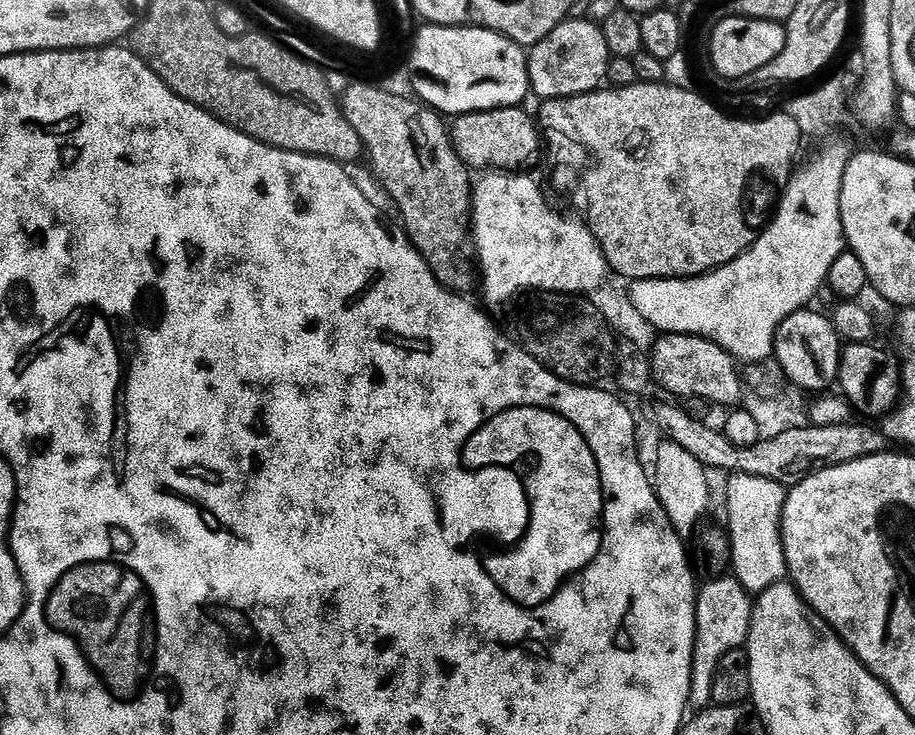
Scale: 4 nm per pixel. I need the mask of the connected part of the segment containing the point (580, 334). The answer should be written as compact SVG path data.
M529 291L516 302L520 311L519 339L524 351L530 353L543 368L549 368L558 379L568 384L600 386L607 376L609 379L615 373L618 336L608 327L600 308L589 299L580 294Z

